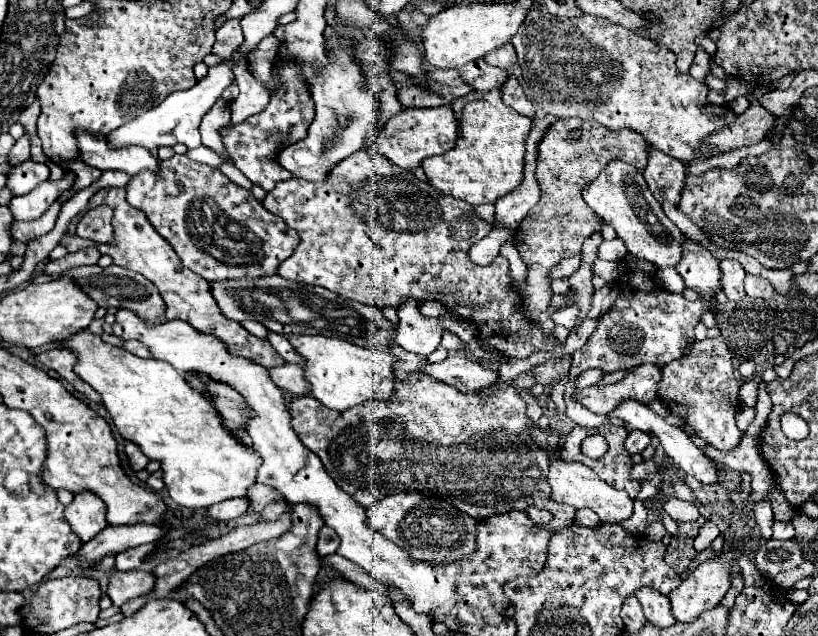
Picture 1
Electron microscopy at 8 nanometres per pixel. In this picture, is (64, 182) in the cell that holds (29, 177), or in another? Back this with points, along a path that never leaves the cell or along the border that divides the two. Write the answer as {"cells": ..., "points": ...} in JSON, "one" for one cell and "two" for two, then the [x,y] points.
{"cells":"two","points":[[15,195],[19,196],[28,194],[28,192],[31,192],[34,188],[37,188],[38,184],[41,184],[42,182],[48,180]]}

